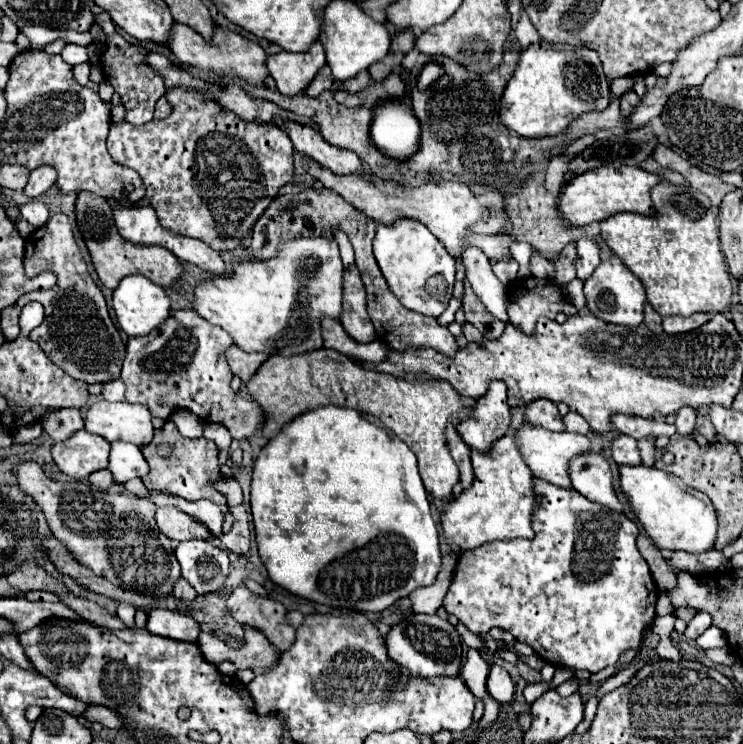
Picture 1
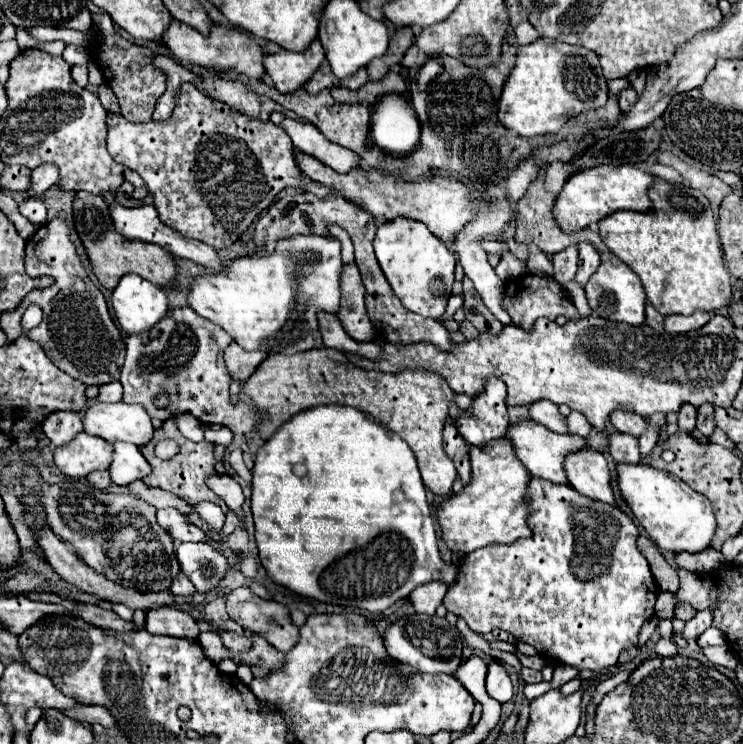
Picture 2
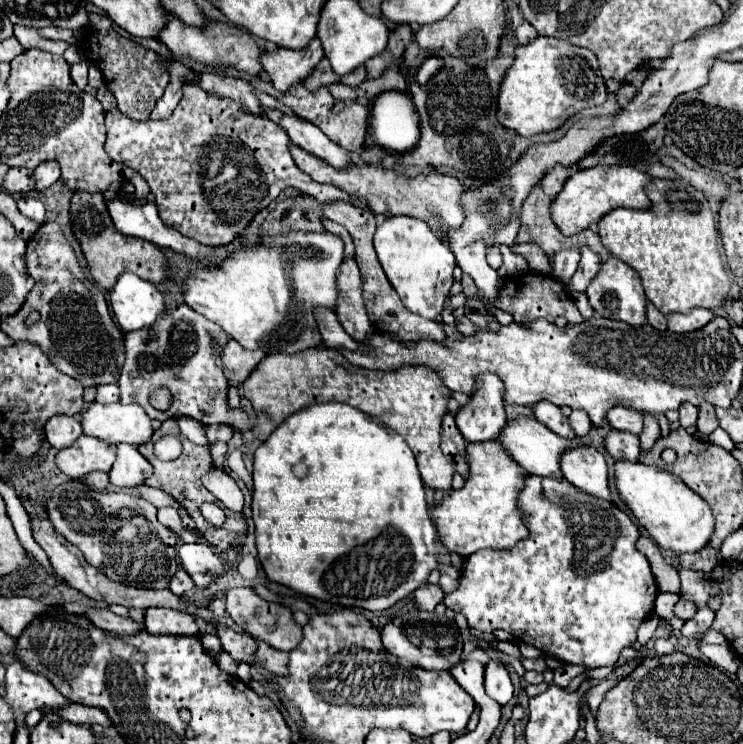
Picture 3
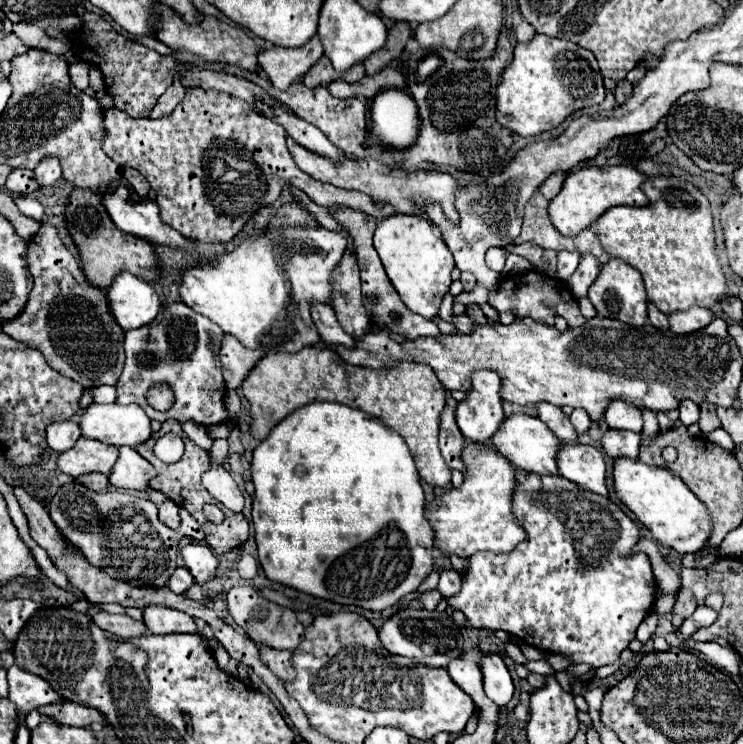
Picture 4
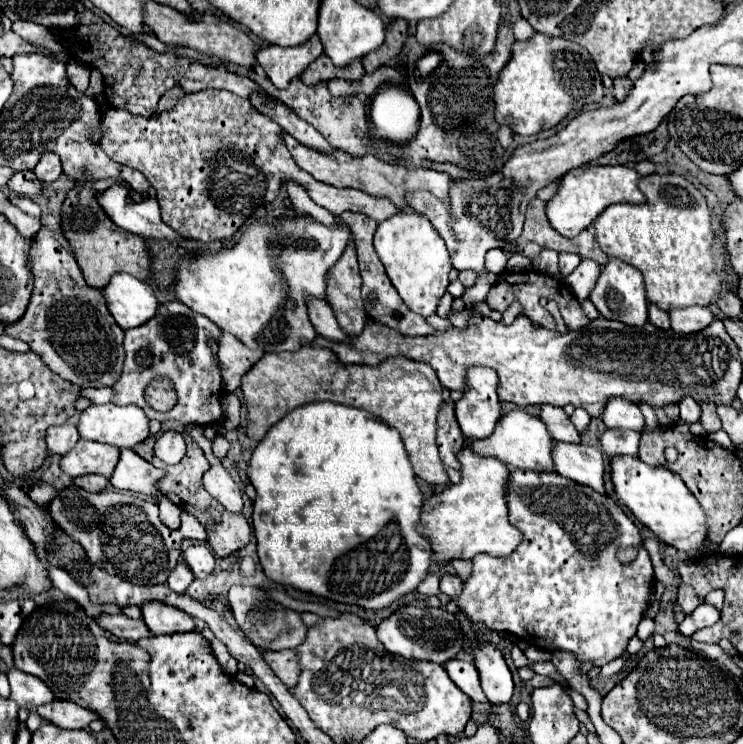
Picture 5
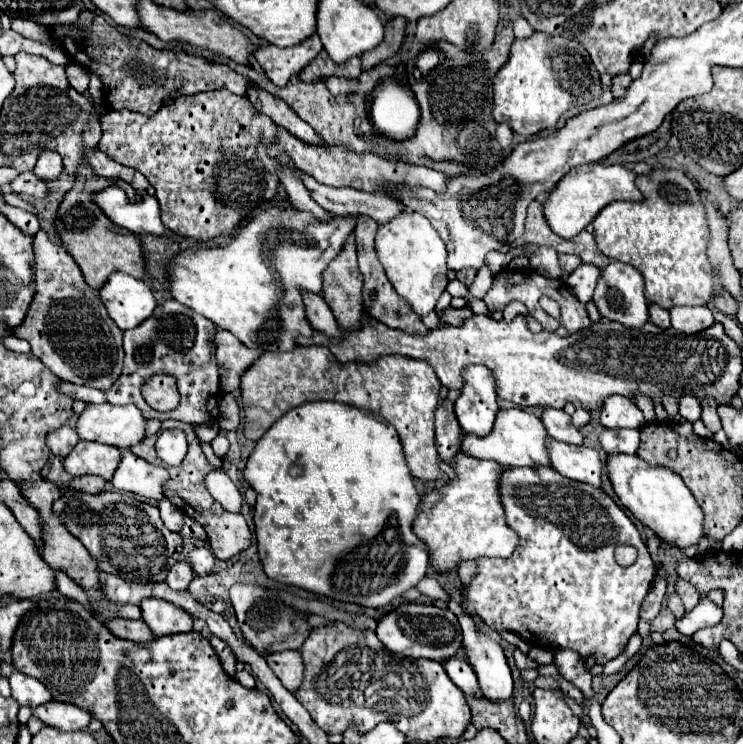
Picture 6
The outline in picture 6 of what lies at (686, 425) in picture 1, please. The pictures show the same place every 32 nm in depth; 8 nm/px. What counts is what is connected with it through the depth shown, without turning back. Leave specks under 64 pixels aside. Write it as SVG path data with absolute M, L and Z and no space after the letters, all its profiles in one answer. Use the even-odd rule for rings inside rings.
M686 394L680 398L680 414L682 418L686 418L688 422L696 422L700 418L700 400L696 400L694 396Z

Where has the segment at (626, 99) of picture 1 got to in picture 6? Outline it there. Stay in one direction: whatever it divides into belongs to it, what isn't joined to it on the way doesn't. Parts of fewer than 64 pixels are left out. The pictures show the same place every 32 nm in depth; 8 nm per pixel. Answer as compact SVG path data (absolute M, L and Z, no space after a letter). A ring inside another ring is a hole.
M628 72L626 74L616 74L612 78L612 94L614 94L614 98L622 98L626 88L630 86L630 82L632 82L632 78L630 78Z

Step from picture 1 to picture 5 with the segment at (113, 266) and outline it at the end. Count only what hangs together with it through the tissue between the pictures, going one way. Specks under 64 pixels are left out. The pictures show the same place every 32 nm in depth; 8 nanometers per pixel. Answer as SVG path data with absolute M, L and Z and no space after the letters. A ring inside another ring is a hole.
M76 184L62 204L62 218L60 228L70 244L72 254L76 256L76 262L88 282L88 286L102 290L110 276L116 272L132 274L134 278L146 280L150 278L150 254L146 250L146 244L140 236L126 232L118 228L100 208L96 200L96 184Z

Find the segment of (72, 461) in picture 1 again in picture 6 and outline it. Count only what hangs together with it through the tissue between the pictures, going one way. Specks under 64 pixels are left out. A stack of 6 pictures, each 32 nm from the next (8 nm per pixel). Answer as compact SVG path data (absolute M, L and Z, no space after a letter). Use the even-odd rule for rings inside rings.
M80 440L76 448L70 452L70 456L64 458L64 468L72 476L96 474L110 482L120 460L122 460L120 448L108 448L108 444Z

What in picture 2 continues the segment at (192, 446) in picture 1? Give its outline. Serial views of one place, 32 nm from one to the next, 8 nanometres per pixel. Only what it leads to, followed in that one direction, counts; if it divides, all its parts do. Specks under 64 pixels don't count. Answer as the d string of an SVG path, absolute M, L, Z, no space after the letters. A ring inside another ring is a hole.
M172 418L166 420L166 422L162 424L162 428L154 430L154 438L152 438L152 440L150 440L148 444L140 446L140 452L148 458L148 462L150 462L150 466L152 466L152 474L144 478L144 484L146 484L146 486L152 486L152 488L162 488L162 490L166 490L166 492L172 492L172 494L176 494L178 498L186 500L190 506L198 504L200 500L210 500L210 502L218 504L218 506L224 510L224 514L226 514L226 522L224 522L224 538L226 538L228 534L232 534L232 532L240 526L240 518L224 504L224 500L220 500L220 498L204 484L204 478L208 478L210 474L214 474L214 464L216 464L216 460L214 460L212 448L214 448L214 446L212 446L210 442L200 442L200 444L196 444L196 442L184 438L184 436L178 432L176 422L174 422ZM164 438L176 438L176 442L180 444L180 454L174 456L172 460L160 460L160 458L154 456L154 446L156 446L156 442L160 442L160 440L164 440Z

